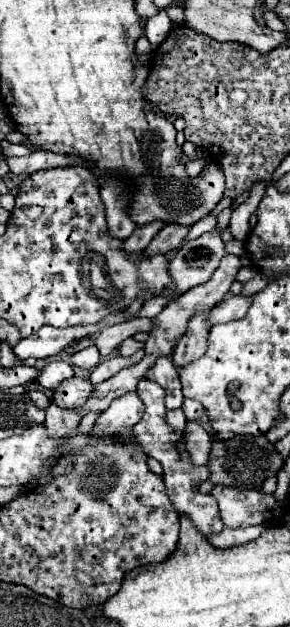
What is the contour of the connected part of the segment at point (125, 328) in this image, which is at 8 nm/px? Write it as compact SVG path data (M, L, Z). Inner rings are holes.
M137 317L137 319L131 319L131 321L125 321L125 323L119 323L119 325L113 325L113 327L107 327L105 331L99 331L97 335L93 335L91 343L89 339L83 341L83 347L89 347L89 345L95 345L103 357L111 355L127 337L131 337L133 333L137 331L149 331L151 329L151 319L147 317Z

